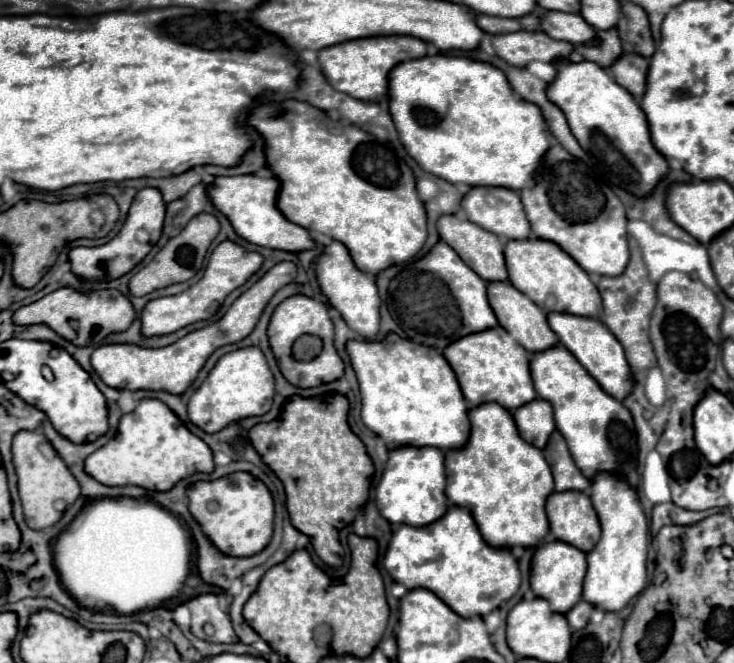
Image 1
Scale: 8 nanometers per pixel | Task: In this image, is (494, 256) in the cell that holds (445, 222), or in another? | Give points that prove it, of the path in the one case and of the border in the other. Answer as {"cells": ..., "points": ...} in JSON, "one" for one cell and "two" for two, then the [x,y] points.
{"cells":"one","points":[[470,249],[493,250]]}

